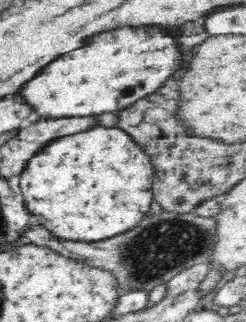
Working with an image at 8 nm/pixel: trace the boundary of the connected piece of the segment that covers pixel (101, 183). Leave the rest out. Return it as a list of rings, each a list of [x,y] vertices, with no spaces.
[[[96,125],[86,132],[54,140],[44,150],[40,150],[28,162],[26,170],[20,173],[18,189],[30,214],[34,214],[38,222],[44,224],[54,236],[66,240],[92,242],[118,236],[140,224],[150,214],[152,182],[154,167],[150,157],[142,152],[140,145],[132,142],[132,138],[118,128]]]

